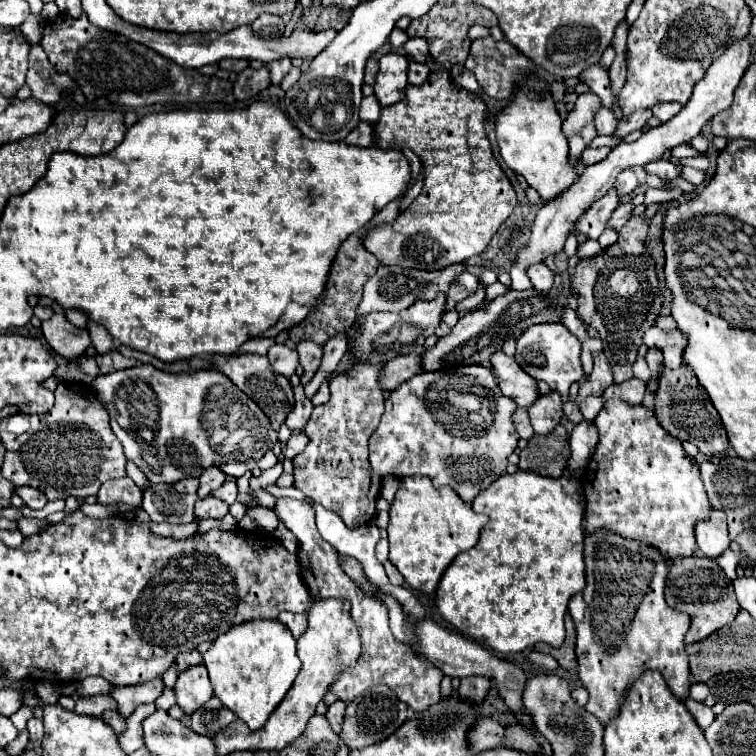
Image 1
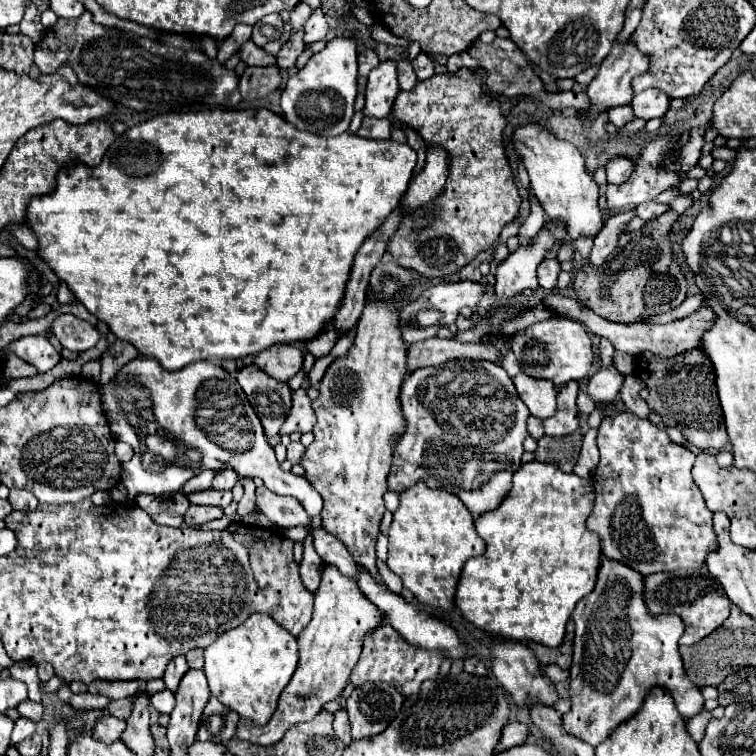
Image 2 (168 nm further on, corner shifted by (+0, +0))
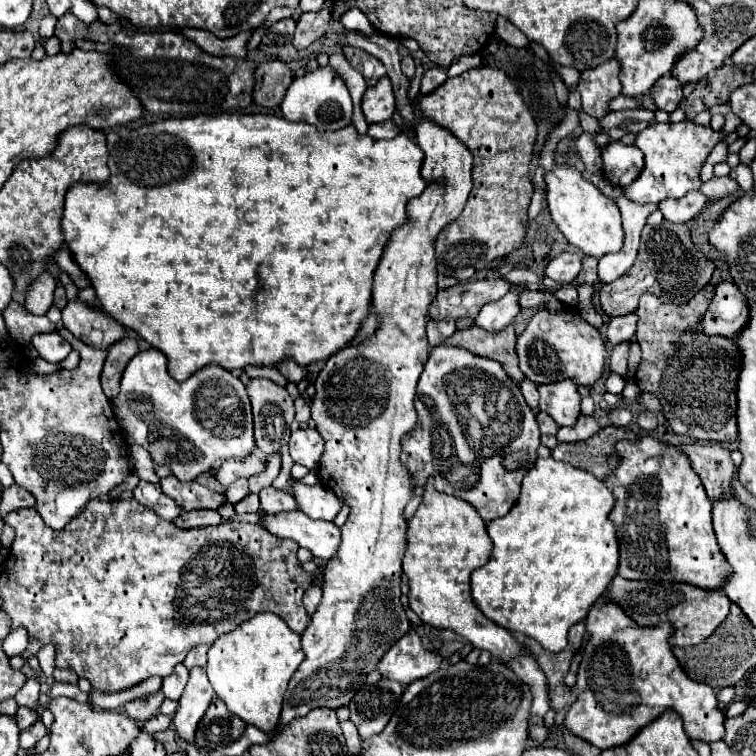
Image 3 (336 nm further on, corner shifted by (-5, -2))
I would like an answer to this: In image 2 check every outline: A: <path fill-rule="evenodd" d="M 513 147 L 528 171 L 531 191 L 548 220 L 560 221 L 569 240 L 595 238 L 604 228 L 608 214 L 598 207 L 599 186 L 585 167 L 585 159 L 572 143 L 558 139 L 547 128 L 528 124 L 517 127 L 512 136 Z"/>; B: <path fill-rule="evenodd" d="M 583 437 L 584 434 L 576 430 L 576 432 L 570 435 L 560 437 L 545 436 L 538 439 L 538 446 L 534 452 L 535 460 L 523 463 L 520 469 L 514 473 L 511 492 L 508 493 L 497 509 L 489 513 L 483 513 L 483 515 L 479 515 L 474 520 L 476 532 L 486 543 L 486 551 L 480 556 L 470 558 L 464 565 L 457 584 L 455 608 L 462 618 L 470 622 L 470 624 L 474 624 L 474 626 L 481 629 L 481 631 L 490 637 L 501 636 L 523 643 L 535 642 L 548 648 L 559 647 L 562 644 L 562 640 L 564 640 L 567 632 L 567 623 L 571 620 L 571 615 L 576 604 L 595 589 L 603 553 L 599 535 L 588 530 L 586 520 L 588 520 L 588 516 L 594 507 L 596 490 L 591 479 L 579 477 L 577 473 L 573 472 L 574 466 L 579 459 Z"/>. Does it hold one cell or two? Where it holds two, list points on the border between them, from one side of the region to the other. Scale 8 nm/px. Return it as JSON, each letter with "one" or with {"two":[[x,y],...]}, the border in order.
{"A":"one","B":{"two":[[535,460],[551,462],[566,472],[572,472]]}}

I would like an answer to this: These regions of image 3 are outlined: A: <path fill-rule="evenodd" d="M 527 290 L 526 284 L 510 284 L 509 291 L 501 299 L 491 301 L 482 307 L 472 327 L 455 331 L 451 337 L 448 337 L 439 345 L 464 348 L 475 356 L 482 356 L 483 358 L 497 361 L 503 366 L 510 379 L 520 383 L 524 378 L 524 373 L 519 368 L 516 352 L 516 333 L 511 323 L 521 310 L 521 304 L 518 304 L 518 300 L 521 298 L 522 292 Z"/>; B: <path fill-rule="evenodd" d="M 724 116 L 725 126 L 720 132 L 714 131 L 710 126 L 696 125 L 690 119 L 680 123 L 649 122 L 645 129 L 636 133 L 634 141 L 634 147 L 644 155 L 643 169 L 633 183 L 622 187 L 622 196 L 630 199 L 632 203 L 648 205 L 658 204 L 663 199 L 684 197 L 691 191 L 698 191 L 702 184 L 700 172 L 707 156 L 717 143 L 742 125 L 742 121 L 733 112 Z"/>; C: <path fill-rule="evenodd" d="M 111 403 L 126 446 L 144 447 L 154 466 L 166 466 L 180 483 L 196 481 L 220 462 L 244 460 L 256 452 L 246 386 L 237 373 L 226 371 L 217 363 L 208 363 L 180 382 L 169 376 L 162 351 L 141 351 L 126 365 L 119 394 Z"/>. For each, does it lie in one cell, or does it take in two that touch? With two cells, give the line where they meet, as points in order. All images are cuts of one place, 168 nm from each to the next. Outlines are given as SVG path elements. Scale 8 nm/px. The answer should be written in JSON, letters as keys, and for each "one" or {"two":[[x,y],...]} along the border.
{"A":{"two":[[510,324],[495,331],[483,329],[476,324],[474,325]]},"B":"one","C":"one"}

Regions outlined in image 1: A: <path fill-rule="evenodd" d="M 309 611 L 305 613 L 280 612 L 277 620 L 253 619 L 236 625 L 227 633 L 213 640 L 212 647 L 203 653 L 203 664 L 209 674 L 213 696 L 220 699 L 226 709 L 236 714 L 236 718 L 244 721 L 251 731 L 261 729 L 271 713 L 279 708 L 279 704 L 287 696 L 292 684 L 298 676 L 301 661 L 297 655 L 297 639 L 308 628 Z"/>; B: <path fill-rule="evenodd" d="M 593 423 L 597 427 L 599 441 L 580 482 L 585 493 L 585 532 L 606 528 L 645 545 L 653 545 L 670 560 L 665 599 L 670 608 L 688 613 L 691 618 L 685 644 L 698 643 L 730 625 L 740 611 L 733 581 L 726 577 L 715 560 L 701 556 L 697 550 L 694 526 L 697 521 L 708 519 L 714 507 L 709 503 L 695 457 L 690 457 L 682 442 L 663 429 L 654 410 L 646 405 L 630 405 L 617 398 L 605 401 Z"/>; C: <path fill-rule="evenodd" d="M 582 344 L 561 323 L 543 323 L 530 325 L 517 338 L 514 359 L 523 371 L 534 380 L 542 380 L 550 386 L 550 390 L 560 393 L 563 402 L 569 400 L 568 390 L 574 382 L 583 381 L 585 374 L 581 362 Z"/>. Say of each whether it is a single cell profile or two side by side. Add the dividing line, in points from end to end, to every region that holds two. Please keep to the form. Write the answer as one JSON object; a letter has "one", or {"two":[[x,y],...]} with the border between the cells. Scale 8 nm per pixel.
{"A":{"two":[[276,620],[279,620],[296,640]]},"B":{"two":[[697,553],[689,556],[677,556],[670,561]]},"C":"one"}

